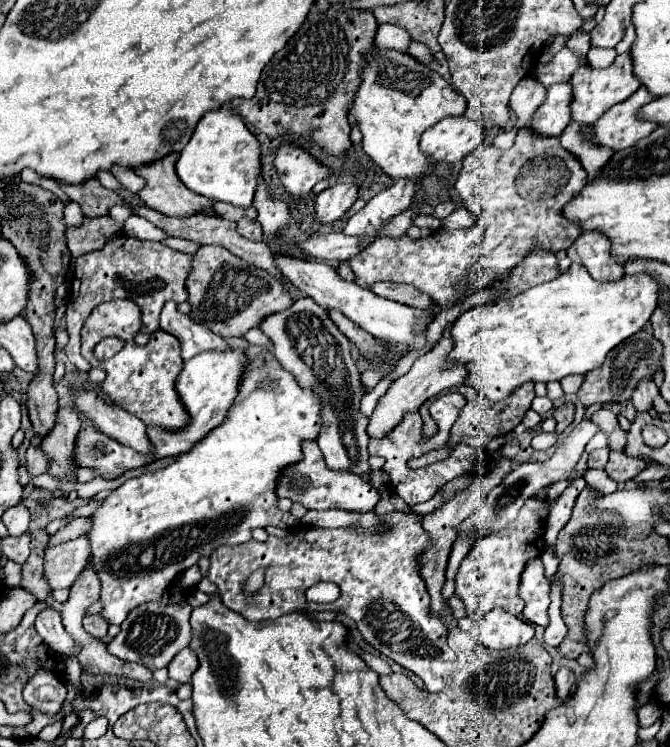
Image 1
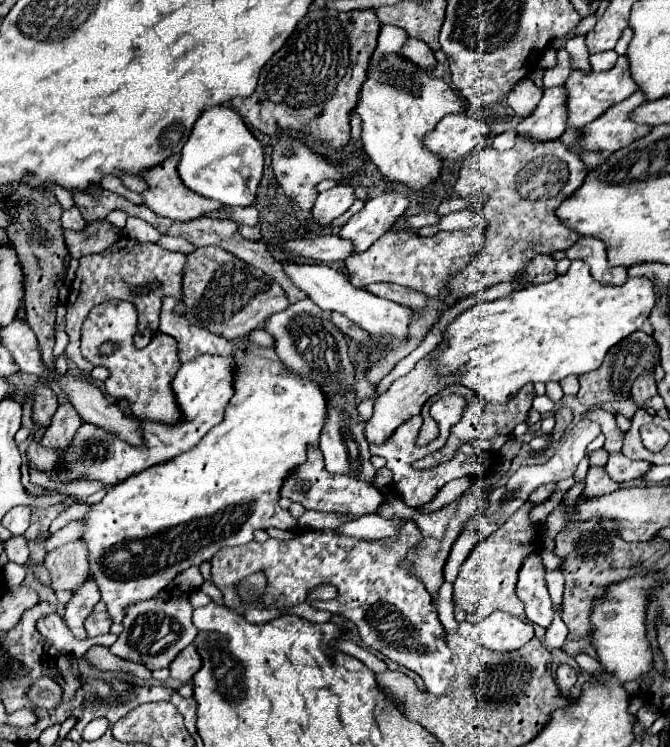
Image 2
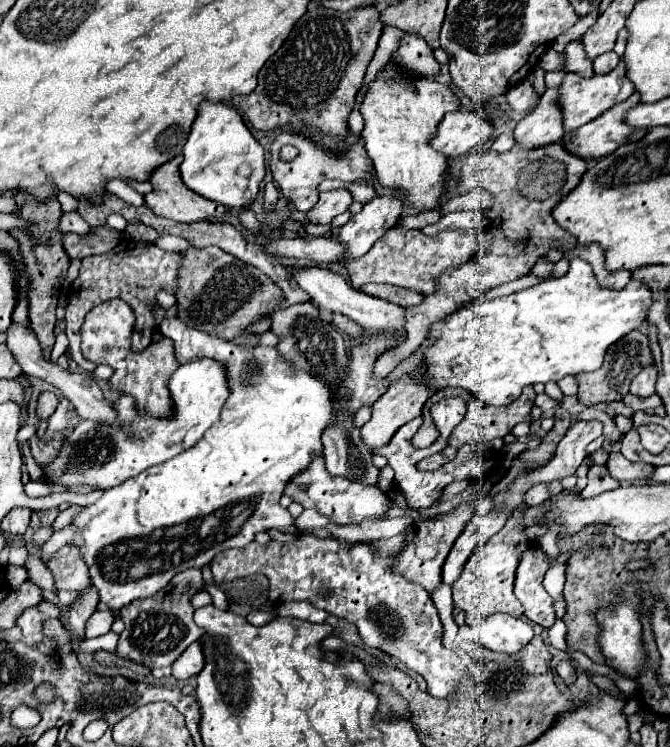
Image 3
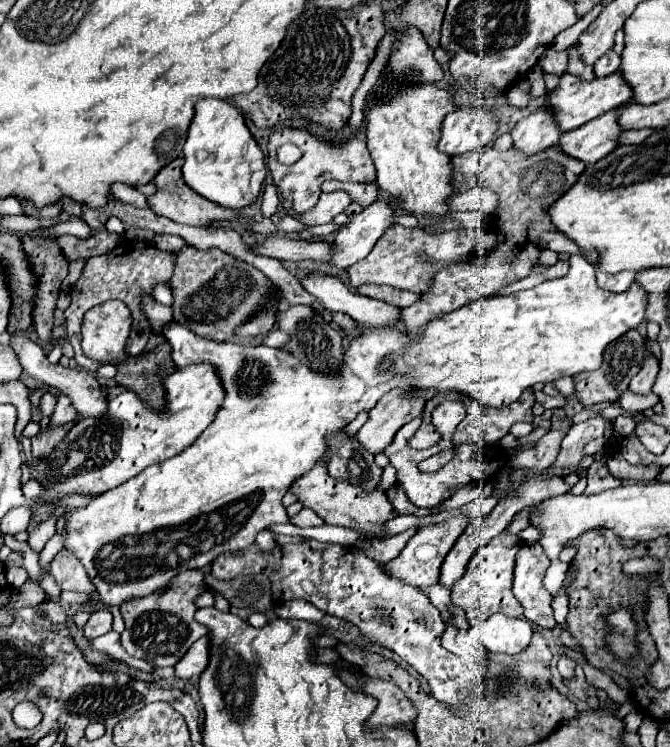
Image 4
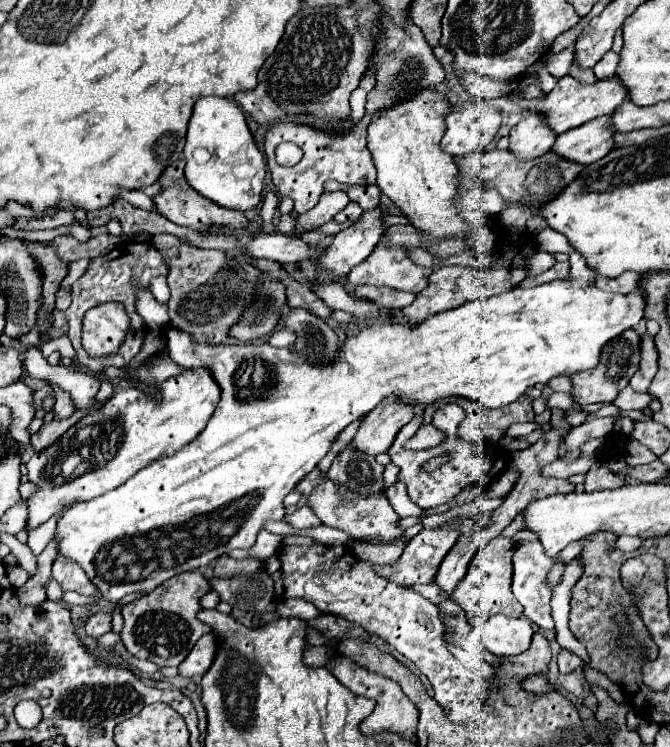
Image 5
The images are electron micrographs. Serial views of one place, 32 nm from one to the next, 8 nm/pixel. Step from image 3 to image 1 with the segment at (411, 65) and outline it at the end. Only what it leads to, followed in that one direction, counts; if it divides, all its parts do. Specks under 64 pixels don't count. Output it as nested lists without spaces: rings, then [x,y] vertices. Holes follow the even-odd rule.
[[[410,44],[408,52],[410,52],[410,56],[418,58],[420,62],[430,62],[432,60],[432,54],[426,52],[426,46],[424,44]]]

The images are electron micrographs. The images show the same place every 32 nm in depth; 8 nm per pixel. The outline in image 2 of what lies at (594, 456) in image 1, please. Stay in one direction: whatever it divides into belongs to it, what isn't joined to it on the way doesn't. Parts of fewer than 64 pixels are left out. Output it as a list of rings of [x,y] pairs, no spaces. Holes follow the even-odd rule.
[[[604,448],[598,449],[589,454],[589,466],[590,467],[604,467],[607,464],[609,453]]]

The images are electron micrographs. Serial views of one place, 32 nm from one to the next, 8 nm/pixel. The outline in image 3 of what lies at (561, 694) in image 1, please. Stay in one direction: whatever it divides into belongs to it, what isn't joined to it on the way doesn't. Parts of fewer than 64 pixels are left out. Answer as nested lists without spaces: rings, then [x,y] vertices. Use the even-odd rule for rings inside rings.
[[[560,662],[556,670],[558,670],[558,676],[562,678],[564,686],[572,686],[572,684],[576,682],[576,670],[574,670],[572,664],[568,664],[568,662]]]

